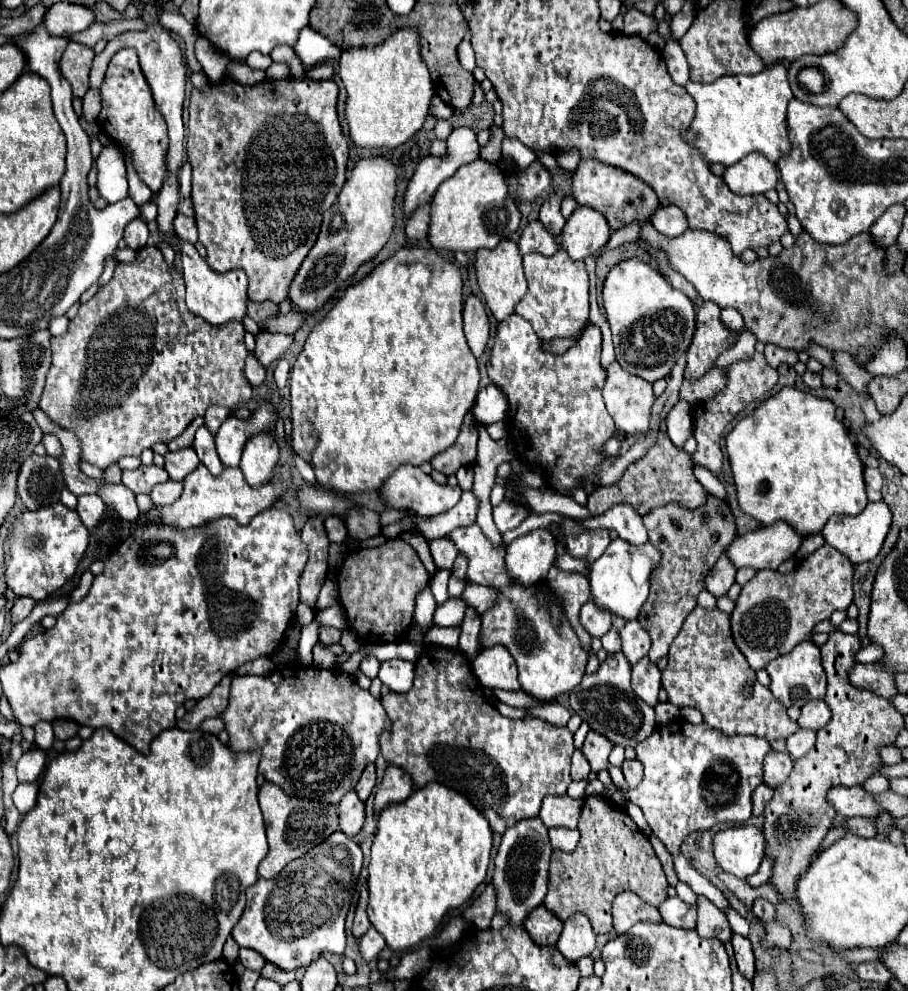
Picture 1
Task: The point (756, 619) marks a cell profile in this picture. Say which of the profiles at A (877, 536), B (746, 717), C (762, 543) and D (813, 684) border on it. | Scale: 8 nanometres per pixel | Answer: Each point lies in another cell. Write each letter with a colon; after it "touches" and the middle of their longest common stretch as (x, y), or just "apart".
A: touches (841, 552)
B: touches (737, 646)
C: touches (767, 568)
D: touches (787, 653)

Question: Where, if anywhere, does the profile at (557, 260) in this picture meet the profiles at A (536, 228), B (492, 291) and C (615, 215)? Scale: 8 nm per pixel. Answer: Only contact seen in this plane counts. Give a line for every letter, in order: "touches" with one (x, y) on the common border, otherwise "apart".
A: touches (541, 253)
B: touches (526, 284)
C: apart

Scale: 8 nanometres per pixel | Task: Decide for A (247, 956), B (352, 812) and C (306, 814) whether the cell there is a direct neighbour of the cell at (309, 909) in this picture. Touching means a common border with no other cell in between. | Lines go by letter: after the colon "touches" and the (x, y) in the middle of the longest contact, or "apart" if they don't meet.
A: touches (256, 951)
B: touches (346, 834)
C: touches (297, 858)

